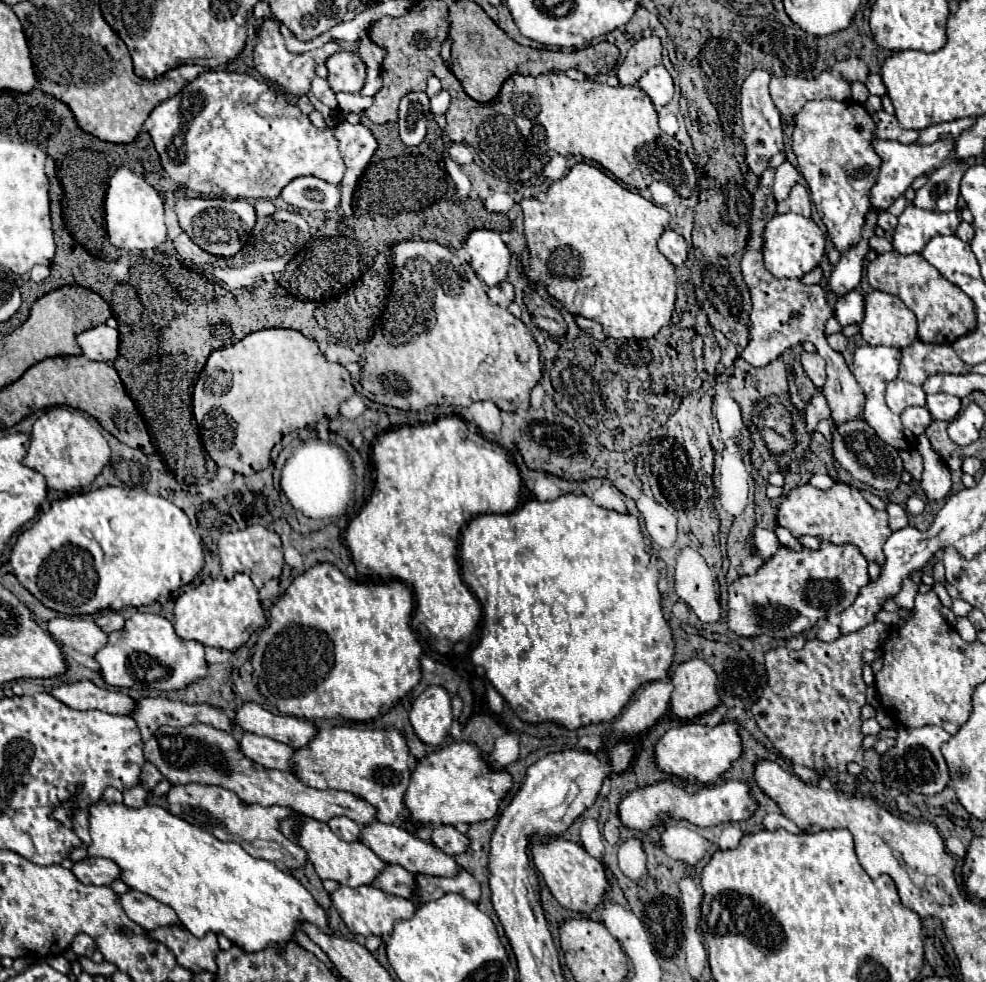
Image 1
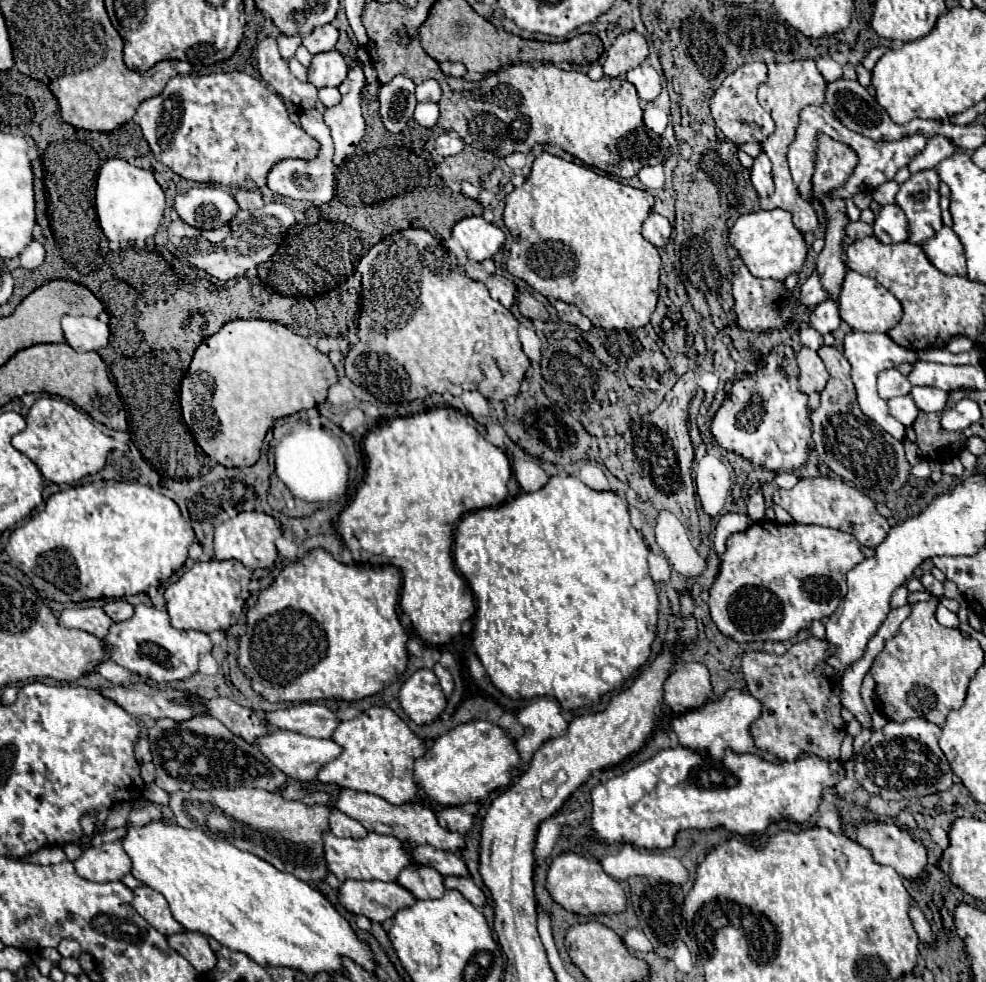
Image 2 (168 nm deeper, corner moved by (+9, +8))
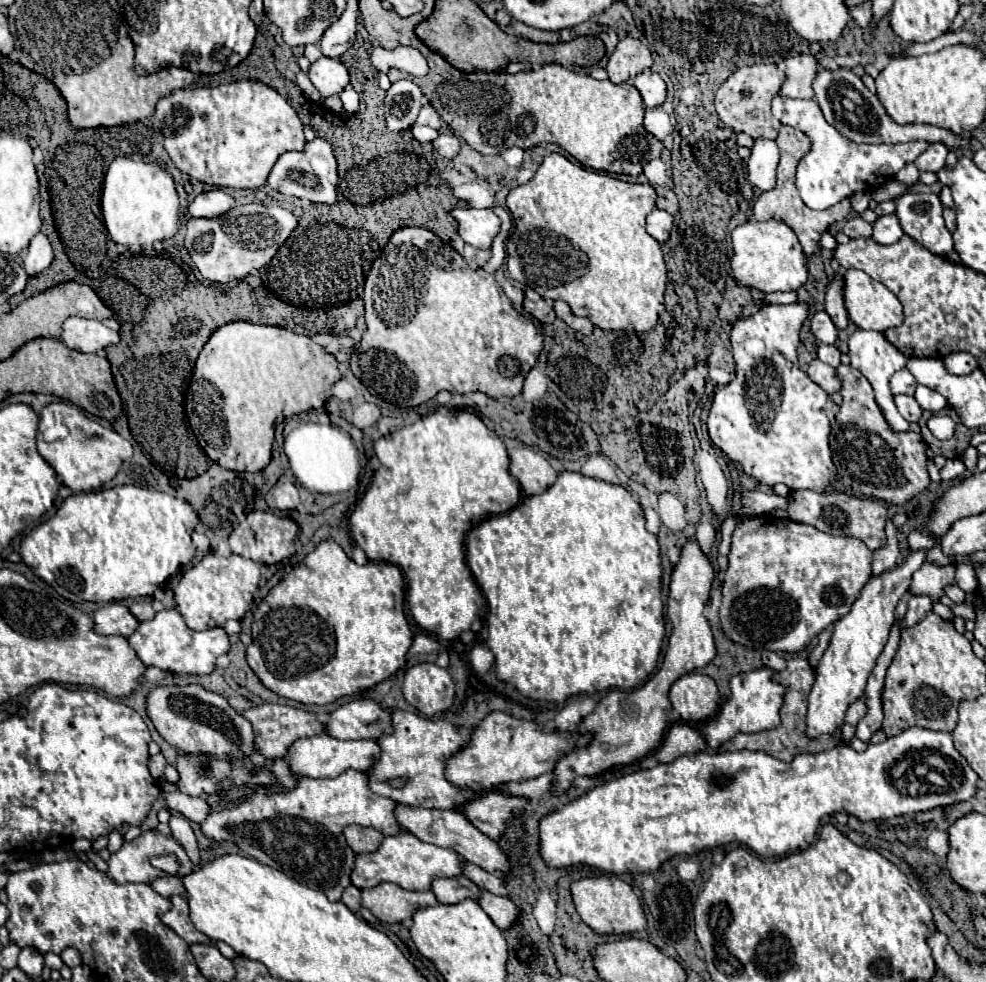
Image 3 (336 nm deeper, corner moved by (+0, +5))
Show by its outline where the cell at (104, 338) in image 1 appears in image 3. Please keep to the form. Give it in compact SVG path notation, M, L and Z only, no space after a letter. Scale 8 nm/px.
M69 317L63 323L61 341L75 351L81 353L97 353L109 345L119 343L119 333L105 327L101 321L83 319L83 317Z

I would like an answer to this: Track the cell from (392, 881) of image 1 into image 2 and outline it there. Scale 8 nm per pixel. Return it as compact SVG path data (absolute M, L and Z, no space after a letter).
M416 864L406 866L396 878L396 884L410 890L416 898L422 898L422 900L440 898L444 894L442 876L430 866L416 866Z

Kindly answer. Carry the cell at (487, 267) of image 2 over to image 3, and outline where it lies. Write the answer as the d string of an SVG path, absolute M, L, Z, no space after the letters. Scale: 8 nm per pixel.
M465 243L465 249L463 249L461 255L465 257L465 261L467 261L473 269L479 269L479 267L483 267L485 261L491 257L491 251L487 251L487 249L477 249L477 247L471 247L471 245Z

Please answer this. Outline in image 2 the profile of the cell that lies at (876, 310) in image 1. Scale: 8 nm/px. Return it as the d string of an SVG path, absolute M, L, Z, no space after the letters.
M848 270L846 278L842 282L842 292L840 292L838 304L840 304L840 318L858 332L888 332L902 318L902 306L896 300L896 296L892 296L874 278L862 276L854 270Z

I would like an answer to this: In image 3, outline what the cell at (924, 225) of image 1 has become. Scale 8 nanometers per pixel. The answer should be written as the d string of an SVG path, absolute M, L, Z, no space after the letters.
M883 215L873 223L873 241L877 241L879 245L891 245L897 243L903 235L903 229L897 221L895 215Z

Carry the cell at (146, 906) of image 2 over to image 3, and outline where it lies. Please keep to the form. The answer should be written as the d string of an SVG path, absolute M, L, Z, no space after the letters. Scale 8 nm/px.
M171 897L171 911L165 913L161 919L165 925L169 925L181 939L185 939L189 945L195 945L195 943L205 943L205 945L211 945L213 941L203 935L201 931L195 929L193 921L189 919L189 903L185 897Z

